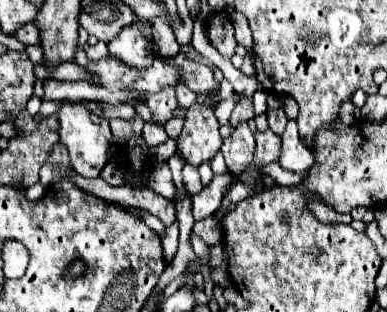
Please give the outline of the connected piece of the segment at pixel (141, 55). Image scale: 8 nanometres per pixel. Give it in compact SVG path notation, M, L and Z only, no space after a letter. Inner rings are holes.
M137 18L135 26L125 26L121 34L109 42L109 52L129 66L151 66L153 52L149 34L153 34L151 22L145 18Z

